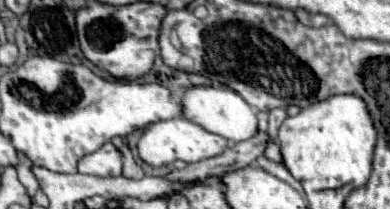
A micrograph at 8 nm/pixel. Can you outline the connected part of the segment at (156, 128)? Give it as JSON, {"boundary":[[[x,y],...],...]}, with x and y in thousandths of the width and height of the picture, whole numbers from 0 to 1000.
{"boundary":[[[446,560],[446,569],[410,579],[410,589],[390,589],[390,598],[369,627],[364,665],[354,675],[359,751],[364,751],[374,780],[395,789],[395,799],[436,789],[436,780],[446,780],[451,761],[467,761],[467,770],[477,770],[477,780],[518,770],[518,761],[564,742],[579,703],[585,703],[585,665],[528,627],[528,617],[518,617],[513,598],[503,598],[503,589],[492,589],[492,579],[472,569],[472,560]]]}

